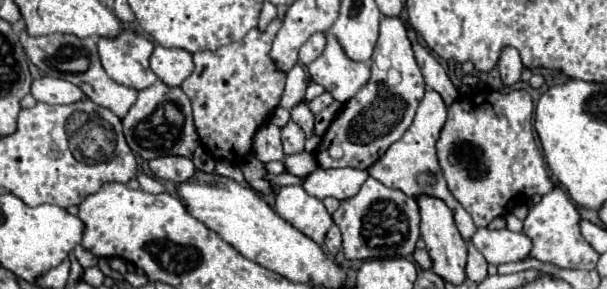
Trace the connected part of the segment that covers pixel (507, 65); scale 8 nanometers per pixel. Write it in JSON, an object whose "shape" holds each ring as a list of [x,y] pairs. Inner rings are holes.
{"shape":[[[504,47],[502,55],[498,59],[498,67],[500,67],[500,77],[504,81],[504,85],[512,85],[520,79],[524,65],[520,59],[520,53],[514,47]]]}

